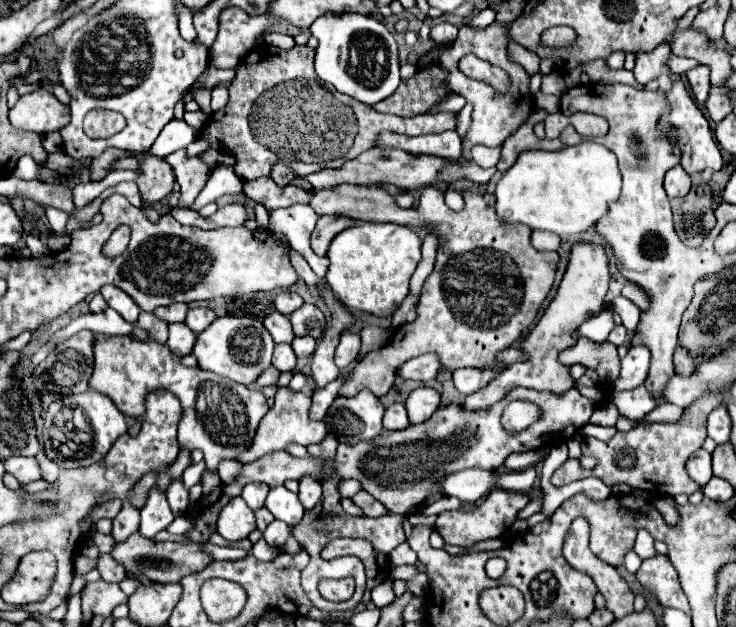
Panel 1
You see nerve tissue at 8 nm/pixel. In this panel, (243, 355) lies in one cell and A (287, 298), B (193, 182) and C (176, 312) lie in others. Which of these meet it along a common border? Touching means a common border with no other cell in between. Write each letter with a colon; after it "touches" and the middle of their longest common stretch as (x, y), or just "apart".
A: apart
B: apart
C: apart

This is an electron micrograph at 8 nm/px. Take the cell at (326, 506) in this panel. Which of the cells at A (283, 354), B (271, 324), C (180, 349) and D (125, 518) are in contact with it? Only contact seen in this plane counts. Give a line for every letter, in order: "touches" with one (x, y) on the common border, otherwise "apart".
A: apart
B: apart
C: apart
D: apart

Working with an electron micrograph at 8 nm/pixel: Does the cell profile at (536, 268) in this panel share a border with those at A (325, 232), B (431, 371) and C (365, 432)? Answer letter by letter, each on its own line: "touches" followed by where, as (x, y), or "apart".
A: touches (338, 215)
B: touches (418, 356)
C: touches (358, 392)

